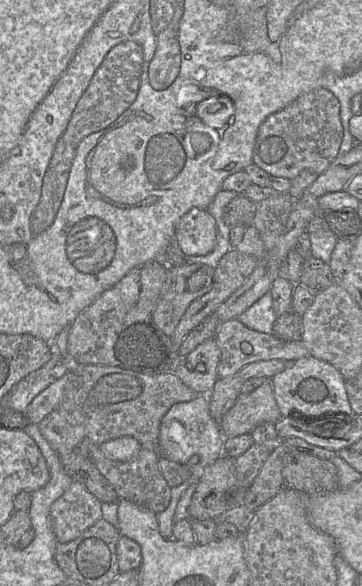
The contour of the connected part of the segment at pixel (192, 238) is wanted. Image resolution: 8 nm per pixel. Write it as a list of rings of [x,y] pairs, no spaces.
[[[192,208],[178,221],[174,239],[185,255],[203,256],[213,250],[216,236],[215,218],[207,210]]]

